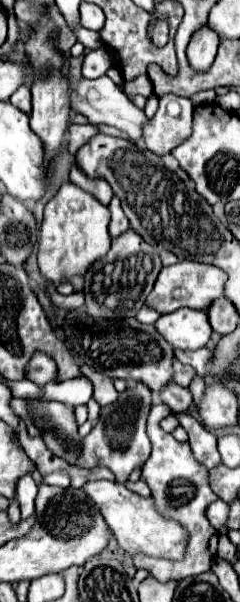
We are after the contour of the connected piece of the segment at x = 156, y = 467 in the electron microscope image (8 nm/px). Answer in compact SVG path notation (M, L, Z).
M155 403L151 407L149 419L147 419L147 435L153 443L153 451L151 451L151 457L147 459L147 463L143 465L141 479L149 485L157 511L161 511L161 515L165 515L167 519L177 519L177 523L181 523L185 527L185 531L189 531L189 543L187 543L185 559L181 559L181 561L153 559L153 557L141 555L141 553L131 555L131 557L133 557L133 565L137 569L149 571L149 575L153 575L159 581L169 581L169 579L183 579L189 575L199 575L199 573L209 571L211 561L217 553L219 531L209 523L209 519L205 515L207 505L217 499L217 495L209 487L207 469L201 467L201 463L195 459L189 443L177 441L171 433L165 433L159 427L159 421L163 417L167 417L167 405Z

